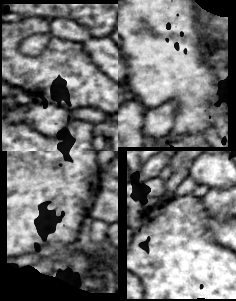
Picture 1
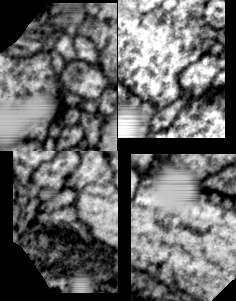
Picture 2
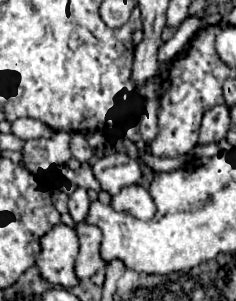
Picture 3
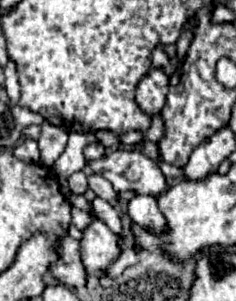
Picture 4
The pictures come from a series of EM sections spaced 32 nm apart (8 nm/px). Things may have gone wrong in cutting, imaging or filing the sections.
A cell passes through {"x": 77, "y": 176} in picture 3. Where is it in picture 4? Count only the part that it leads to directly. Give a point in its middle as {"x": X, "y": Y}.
{"x": 101, "y": 187}

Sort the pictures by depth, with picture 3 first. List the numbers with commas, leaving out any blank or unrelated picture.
3, 2, 1, 4

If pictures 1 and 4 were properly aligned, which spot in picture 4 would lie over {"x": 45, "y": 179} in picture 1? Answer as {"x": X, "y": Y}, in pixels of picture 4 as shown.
{"x": 81, "y": 78}

